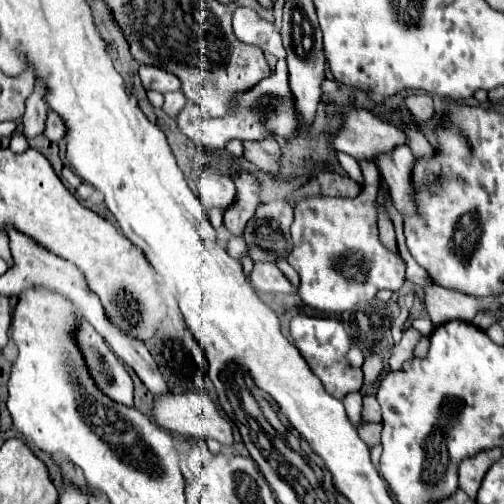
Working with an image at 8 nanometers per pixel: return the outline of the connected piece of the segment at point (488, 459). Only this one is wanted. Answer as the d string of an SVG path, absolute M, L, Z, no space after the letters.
M492 448L492 450L484 450L472 458L466 458L460 464L458 476L460 476L460 490L464 490L472 500L476 498L476 492L482 484L482 478L486 476L486 472L490 470L490 466L502 456L500 448Z

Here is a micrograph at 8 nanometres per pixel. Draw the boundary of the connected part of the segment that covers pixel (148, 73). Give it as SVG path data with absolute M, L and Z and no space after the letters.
M140 66L140 80L146 90L156 90L160 94L180 90L180 80L176 80L176 76L172 76L170 72L164 72L160 68Z

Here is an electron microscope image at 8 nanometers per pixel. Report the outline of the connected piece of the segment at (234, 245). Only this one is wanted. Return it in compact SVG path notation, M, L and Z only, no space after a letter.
M230 238L228 242L228 254L236 260L242 260L244 256L248 256L248 246L244 242L244 238Z

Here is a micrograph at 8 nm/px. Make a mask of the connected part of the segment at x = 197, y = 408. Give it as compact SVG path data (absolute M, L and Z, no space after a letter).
M166 392L160 396L154 396L152 402L152 420L168 430L168 432L176 432L178 436L186 436L186 438L196 438L196 440L208 440L214 438L224 446L232 446L234 438L232 438L232 426L230 422L218 412L216 404L202 392L182 392L182 394L174 394L174 392Z

